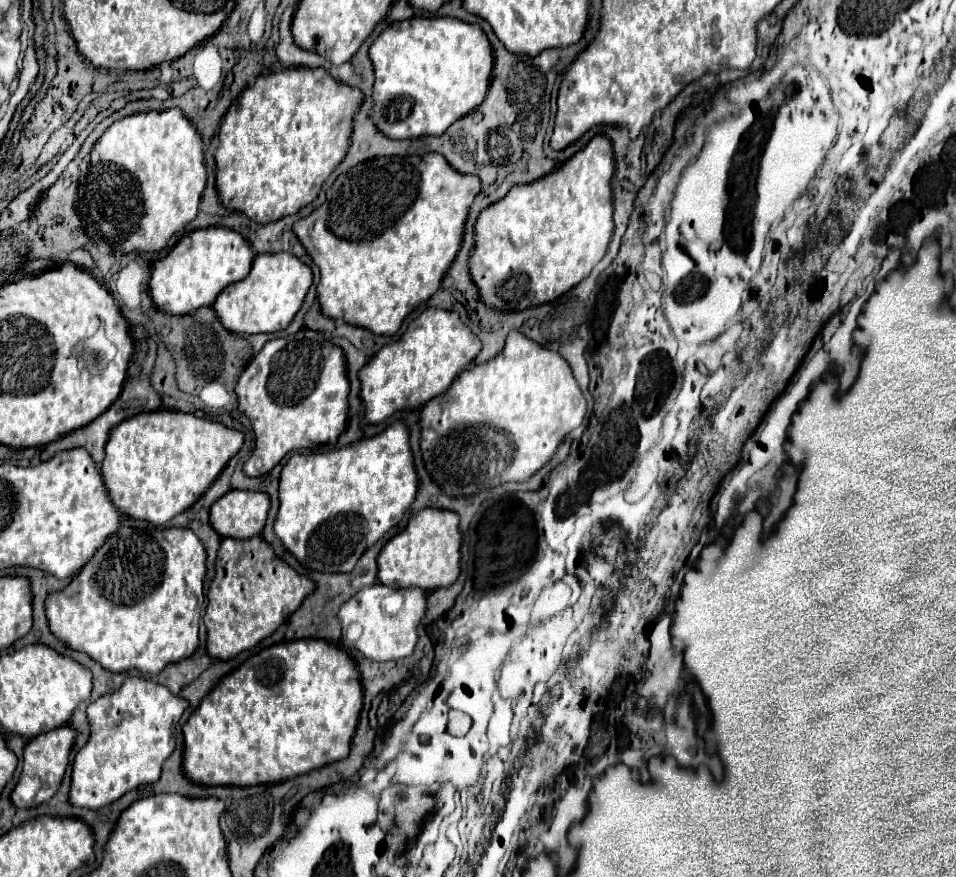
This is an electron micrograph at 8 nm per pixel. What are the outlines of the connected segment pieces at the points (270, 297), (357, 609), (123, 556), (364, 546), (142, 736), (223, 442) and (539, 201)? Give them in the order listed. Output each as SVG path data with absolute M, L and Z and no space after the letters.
M278 252L278 254L258 254L254 258L250 274L236 284L224 288L216 302L214 310L222 326L236 334L260 334L260 332L278 332L288 328L296 312L304 304L304 298L312 286L312 270L300 262L296 256Z
M378 582L374 586L362 588L338 612L338 618L340 618L340 624L342 624L344 644L360 650L370 660L382 660L382 662L400 660L404 656L410 656L414 652L416 644L418 644L418 624L420 624L422 616L426 614L428 594L420 588L398 590L398 594L402 596L402 606L394 614L390 614L384 608L384 600L390 594L394 594L394 590L390 590L388 586Z
M118 528L94 558L60 592L46 598L46 616L56 638L72 650L86 652L104 670L140 670L154 676L168 664L180 662L198 650L200 608L204 602L206 550L188 528Z
M394 422L384 432L362 438L346 448L327 453L295 453L280 474L280 510L274 534L300 560L302 566L318 572L352 572L358 558L394 528L418 492L418 474L408 442L406 422Z
M126 678L118 692L92 702L86 710L92 726L90 740L72 764L70 804L98 810L138 786L158 782L164 762L174 752L176 722L186 708L188 700L142 678Z
M156 410L142 412L118 424L114 432L110 432L110 440L106 444L106 458L100 464L104 484L116 508L136 520L146 520L154 526L166 526L174 516L182 514L202 492L210 488L210 484L218 478L218 474L226 468L228 460L242 448L244 434L232 428L226 428L220 422L210 422L196 418L194 414L184 414L176 410Z
M596 134L586 148L576 152L552 174L530 184L512 186L502 200L482 210L474 226L476 244L470 254L470 276L478 286L480 298L496 310L516 312L552 302L576 284L580 284L590 274L590 270L604 258L610 244L610 232L614 232L614 222L610 216L610 212L614 212L614 200L610 200L612 176L612 142L604 134Z

